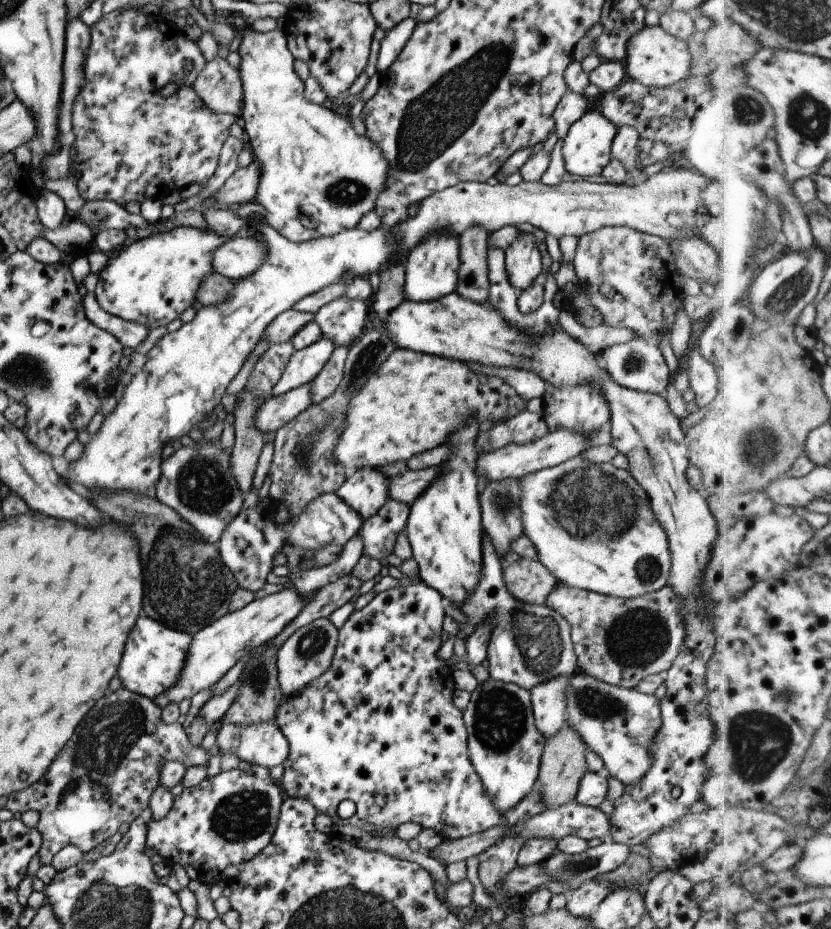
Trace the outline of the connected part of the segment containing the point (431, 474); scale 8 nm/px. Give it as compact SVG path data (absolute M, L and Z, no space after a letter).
M432 466L416 471L406 469L402 474L389 477L388 496L390 496L390 499L412 504L438 478L438 470L440 470L440 466Z

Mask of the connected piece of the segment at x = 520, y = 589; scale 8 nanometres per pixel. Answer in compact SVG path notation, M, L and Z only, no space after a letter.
M524 557L503 569L503 579L514 598L533 605L544 605L550 592L558 585L557 578L540 561Z

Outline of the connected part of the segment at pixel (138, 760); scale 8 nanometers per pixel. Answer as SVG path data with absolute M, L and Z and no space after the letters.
M123 686L102 698L82 724L72 734L70 742L64 744L60 754L48 766L48 770L38 782L20 790L18 794L8 795L6 808L11 812L24 813L34 810L40 814L36 828L41 834L41 847L38 858L42 865L50 864L52 858L65 846L74 845L84 854L106 842L116 834L126 822L132 824L146 808L152 792L160 783L161 768L170 761L180 761L184 768L204 766L210 762L211 755L199 746L194 746L188 732L180 723L166 724L162 720L161 708L146 696L130 692Z

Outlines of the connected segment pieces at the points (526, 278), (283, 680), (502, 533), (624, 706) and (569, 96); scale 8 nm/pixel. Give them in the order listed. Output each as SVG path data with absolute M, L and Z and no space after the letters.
M523 233L505 249L505 269L517 292L530 288L542 272L542 258L535 236Z
M318 618L302 628L298 628L286 638L278 649L277 676L280 688L286 697L296 696L310 683L324 674L333 660L335 648L338 646L339 629L328 618Z
M516 478L489 481L484 490L479 492L483 534L490 540L498 558L502 560L512 552L512 542L524 535L524 524L522 524L522 514L520 514L520 496L522 496L522 488L520 488L520 479Z
M574 674L566 688L565 724L574 728L587 750L602 758L612 781L622 786L638 784L652 768L652 744L662 726L661 708L655 695L602 682L593 676Z
M570 89L566 91L562 96L562 100L558 102L554 114L552 114L552 118L556 122L555 129L558 138L564 140L566 134L568 134L568 130L588 111L585 96L576 94L576 92Z

